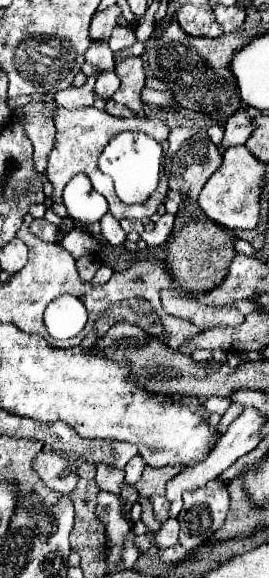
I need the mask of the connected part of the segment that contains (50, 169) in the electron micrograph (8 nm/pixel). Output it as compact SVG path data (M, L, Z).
M61 108L57 110L55 114L55 124L57 124L57 138L55 138L55 146L49 154L49 166L47 166L47 180L55 186L55 194L53 194L53 202L61 204L61 192L65 188L65 184L79 172L87 174L91 178L91 184L93 188L103 194L109 202L109 212L117 218L117 220L123 220L123 218L149 218L157 212L157 206L163 202L163 198L167 196L167 178L161 176L159 178L159 186L157 190L143 202L143 204L123 204L115 190L113 190L113 182L109 176L105 176L99 166L97 166L97 158L101 156L103 148L107 146L107 142L111 138L115 138L119 132L125 132L125 130L133 130L133 132L145 132L147 136L155 138L161 146L165 146L165 140L167 140L167 134L169 134L169 128L161 122L161 120L145 120L145 118L115 118L111 114L107 114L105 110L97 110L97 108L79 108L79 110L67 110L67 108Z

